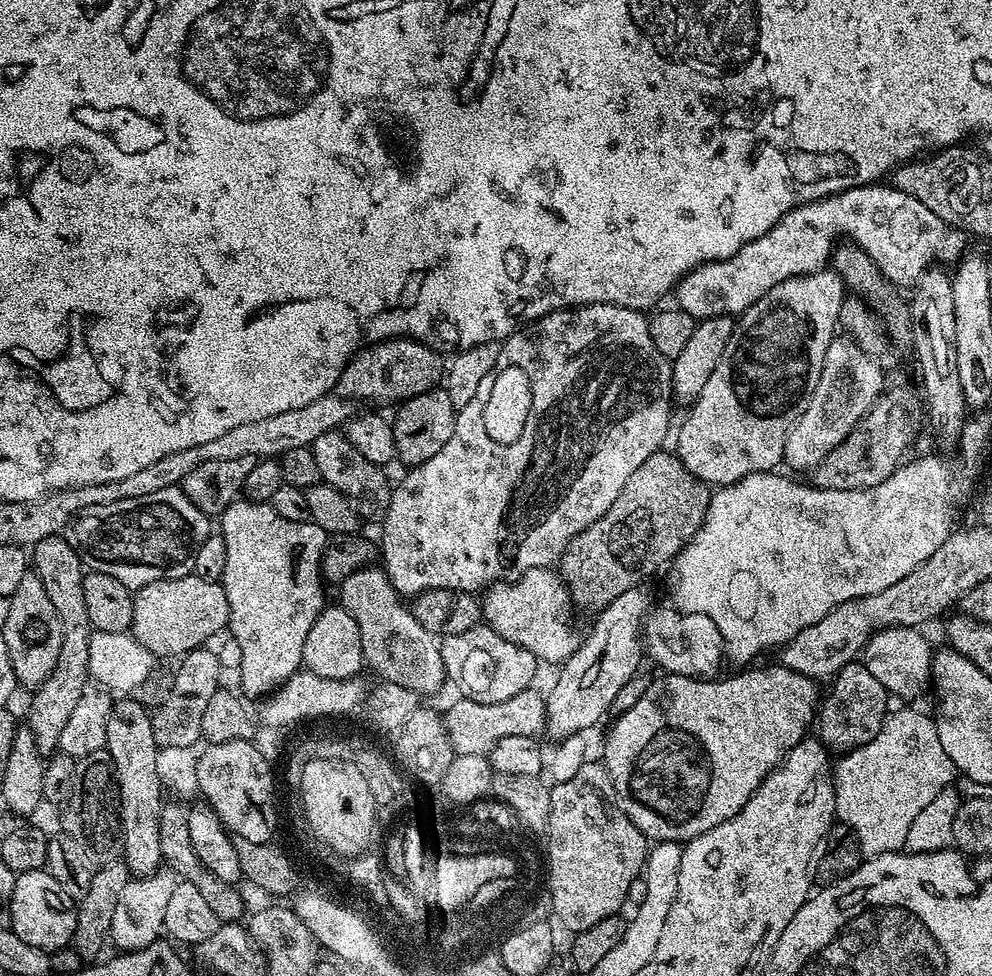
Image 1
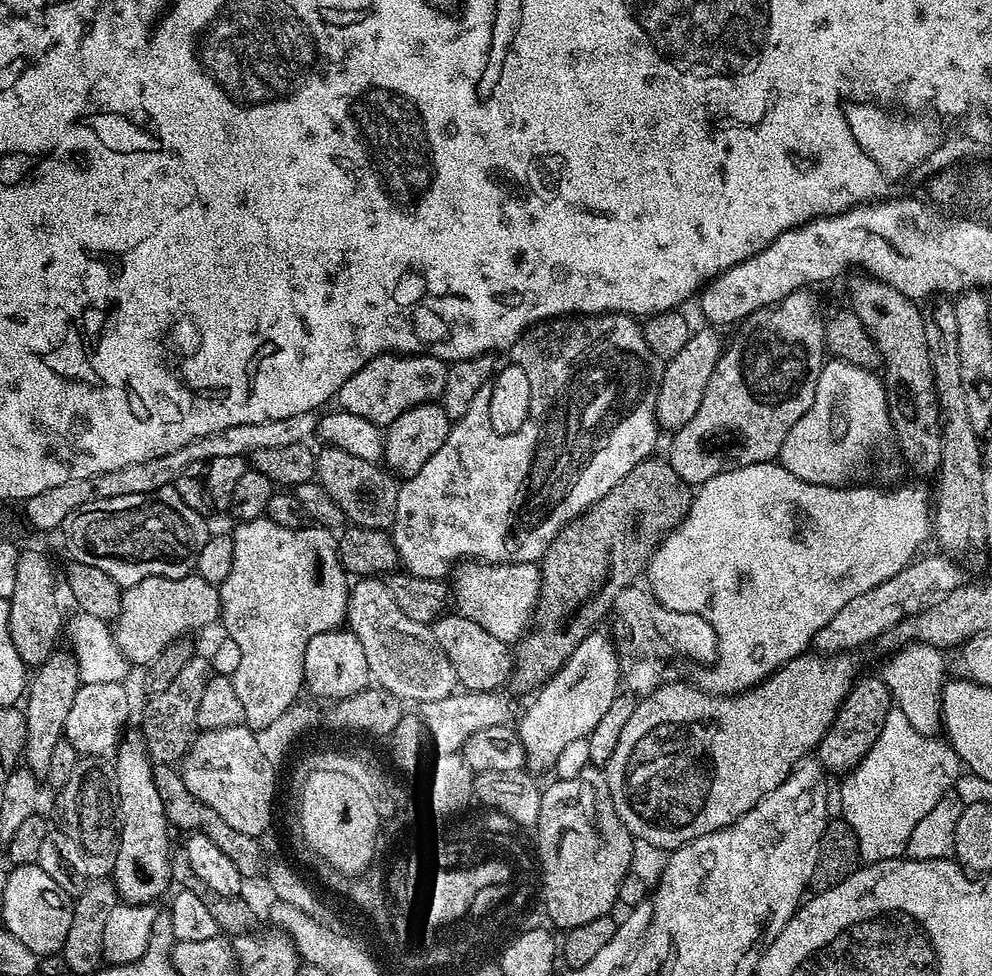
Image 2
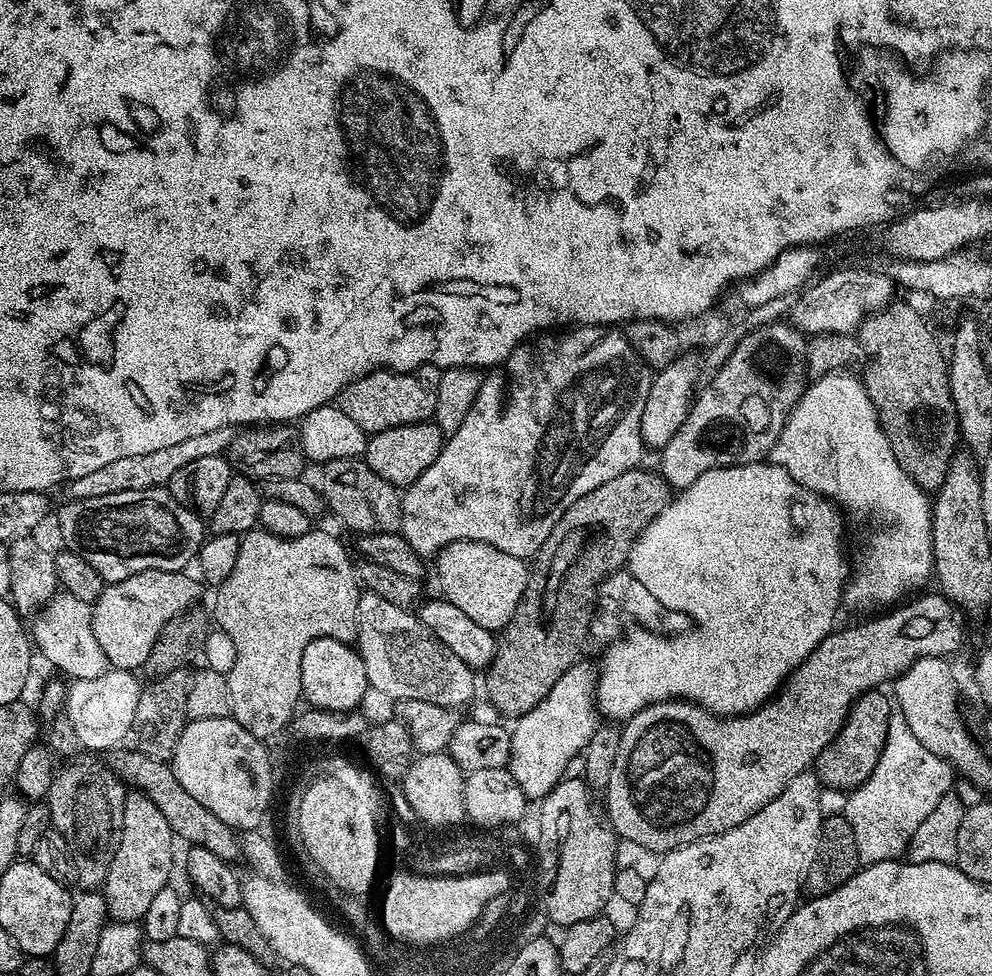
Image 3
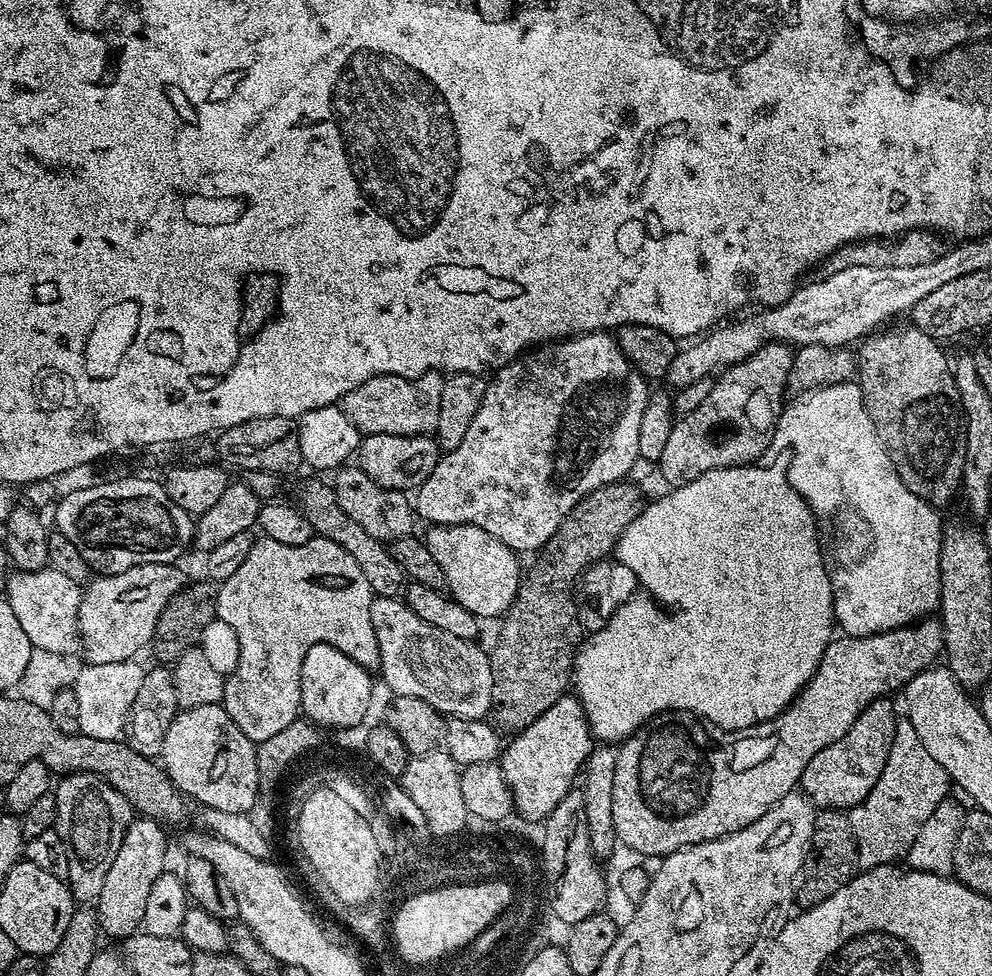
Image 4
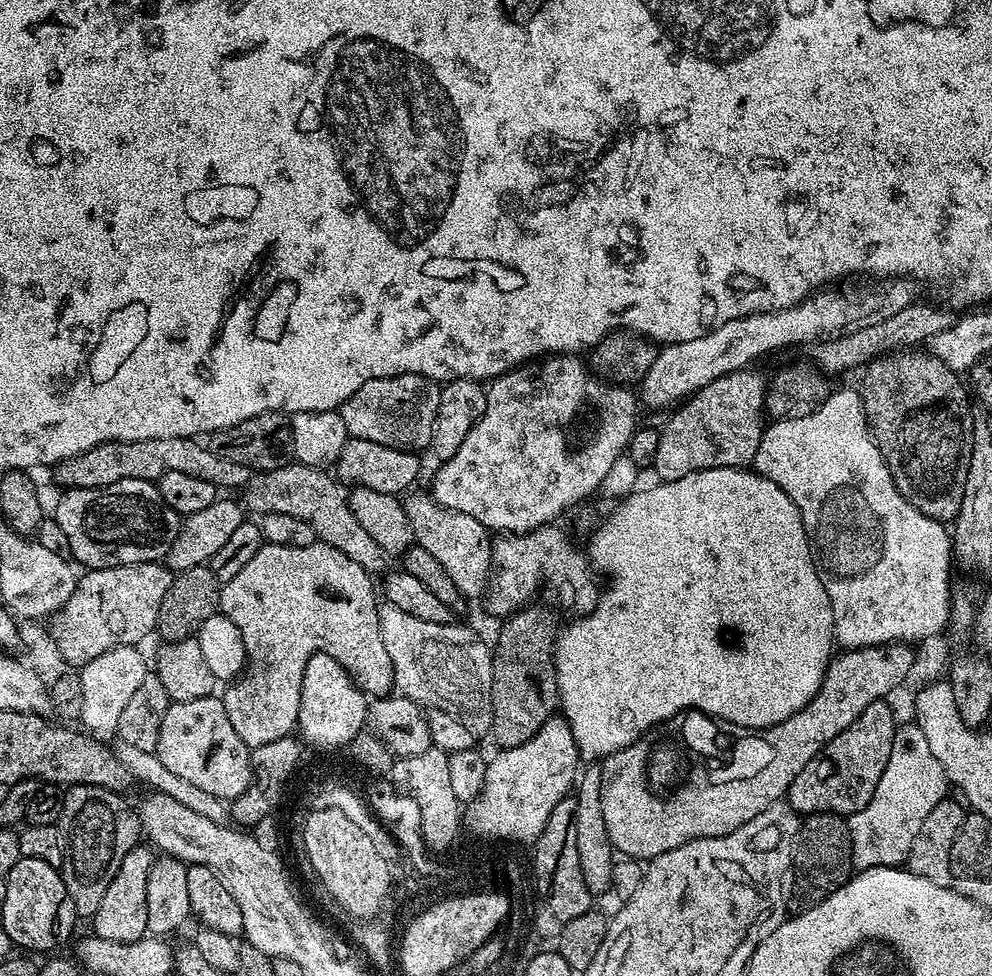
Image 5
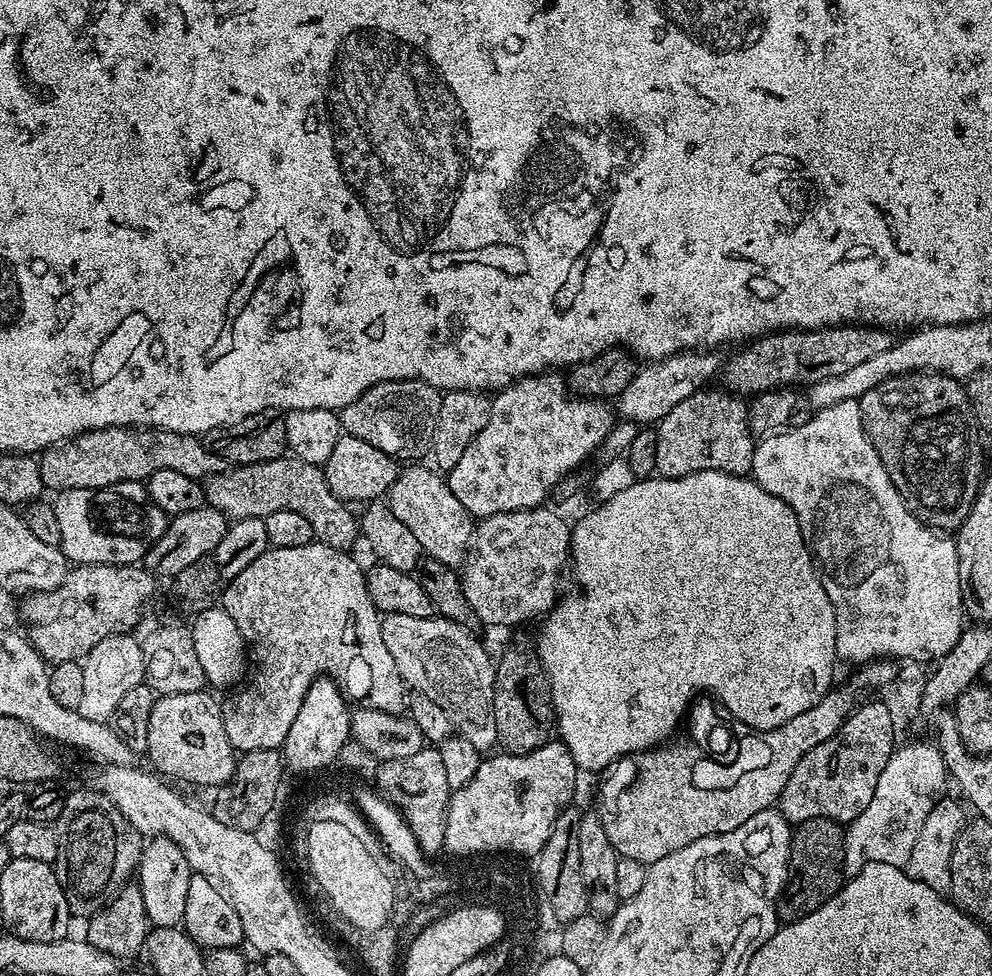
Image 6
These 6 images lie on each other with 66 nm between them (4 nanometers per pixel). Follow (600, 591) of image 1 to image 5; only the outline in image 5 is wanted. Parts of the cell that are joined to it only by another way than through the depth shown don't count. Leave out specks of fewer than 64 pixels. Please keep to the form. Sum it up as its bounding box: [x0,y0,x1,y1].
[490,602,562,749]

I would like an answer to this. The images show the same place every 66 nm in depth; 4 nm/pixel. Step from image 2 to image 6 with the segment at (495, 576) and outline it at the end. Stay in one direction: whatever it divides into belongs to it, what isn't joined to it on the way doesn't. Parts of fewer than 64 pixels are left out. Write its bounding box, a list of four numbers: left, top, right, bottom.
[386,462,474,569]

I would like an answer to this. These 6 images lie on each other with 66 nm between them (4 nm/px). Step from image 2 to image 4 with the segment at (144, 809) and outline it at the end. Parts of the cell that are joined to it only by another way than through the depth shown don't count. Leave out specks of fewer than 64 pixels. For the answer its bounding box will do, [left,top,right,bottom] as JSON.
[94,818,168,937]

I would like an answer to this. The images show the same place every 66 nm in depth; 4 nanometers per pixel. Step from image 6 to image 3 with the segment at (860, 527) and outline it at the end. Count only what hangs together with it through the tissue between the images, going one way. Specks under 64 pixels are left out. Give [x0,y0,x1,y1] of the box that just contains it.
[770,370,933,608]

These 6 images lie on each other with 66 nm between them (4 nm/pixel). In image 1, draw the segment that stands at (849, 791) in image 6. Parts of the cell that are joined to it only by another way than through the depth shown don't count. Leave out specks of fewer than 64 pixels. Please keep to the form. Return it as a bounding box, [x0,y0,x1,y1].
[818,662,890,754]

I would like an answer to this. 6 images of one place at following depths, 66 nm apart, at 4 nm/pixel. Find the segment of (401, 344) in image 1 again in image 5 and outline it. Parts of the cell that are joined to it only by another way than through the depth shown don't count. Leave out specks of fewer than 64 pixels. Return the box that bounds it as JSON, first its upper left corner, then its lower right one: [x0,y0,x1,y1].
[338,374,441,452]

